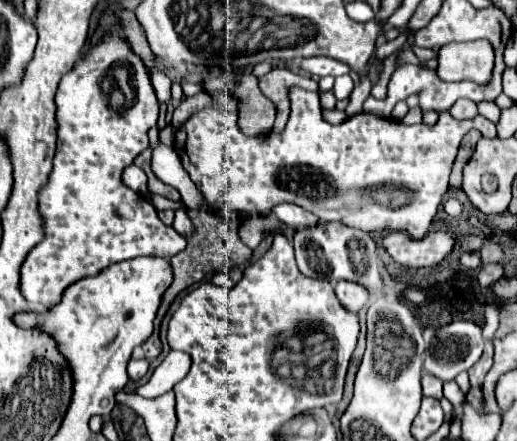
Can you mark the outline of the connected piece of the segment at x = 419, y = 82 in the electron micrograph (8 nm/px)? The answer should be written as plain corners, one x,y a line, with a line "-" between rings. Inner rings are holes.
401,65
395,75
391,77
389,81
389,91
387,91
387,97
383,100
372,101
372,96
369,96
363,104
363,111
367,113
373,113
375,115
381,115
383,117
389,117
395,103
397,101
405,101
411,93
419,93
419,99
421,99
421,109
423,111
449,111
451,105
457,101
457,99
471,99
475,103
481,101
495,101
499,95
501,95
501,79
491,79
487,85
477,85
477,83
471,83
471,81
459,81
459,83
443,83
435,71
429,71
429,69
423,69
419,65

